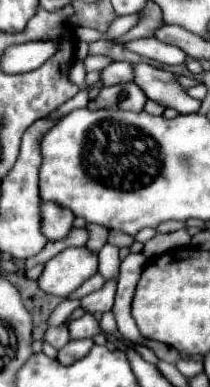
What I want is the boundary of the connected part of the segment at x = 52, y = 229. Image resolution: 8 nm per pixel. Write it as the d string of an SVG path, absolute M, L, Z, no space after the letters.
M41 201L41 233L49 239L49 241L57 241L63 239L71 225L73 225L73 215L67 207L61 207L53 201Z

